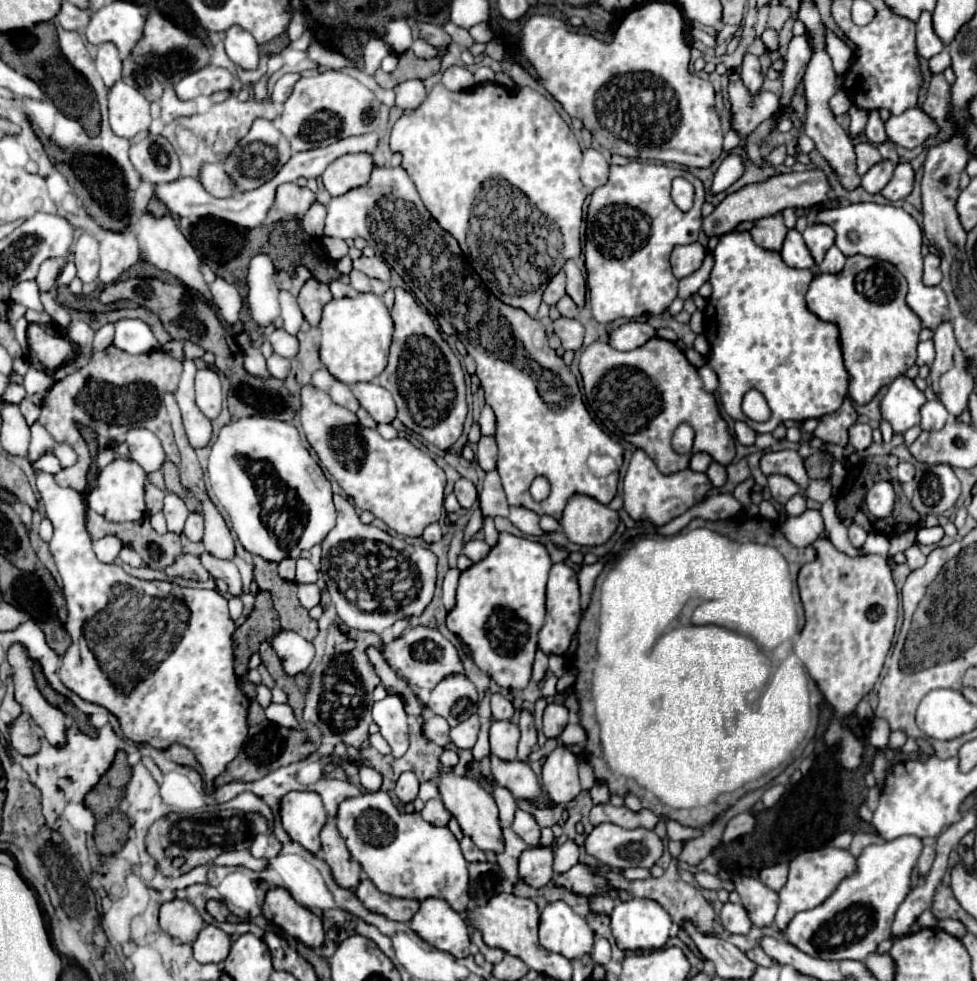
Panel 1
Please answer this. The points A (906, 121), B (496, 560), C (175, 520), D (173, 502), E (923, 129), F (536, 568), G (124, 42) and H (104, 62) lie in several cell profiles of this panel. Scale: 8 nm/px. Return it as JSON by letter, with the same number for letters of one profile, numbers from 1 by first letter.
{"A":1,"B":2,"C":3,"D":3,"E":1,"F":2,"G":4,"H":5}

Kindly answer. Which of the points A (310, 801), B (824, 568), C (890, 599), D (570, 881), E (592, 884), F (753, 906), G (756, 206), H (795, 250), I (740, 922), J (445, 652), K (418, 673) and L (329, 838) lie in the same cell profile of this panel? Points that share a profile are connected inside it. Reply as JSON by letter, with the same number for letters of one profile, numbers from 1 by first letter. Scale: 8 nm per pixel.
{"A":1,"B":2,"C":2,"D":3,"E":3,"F":4,"G":5,"H":6,"I":7,"J":8,"K":8,"L":9}

